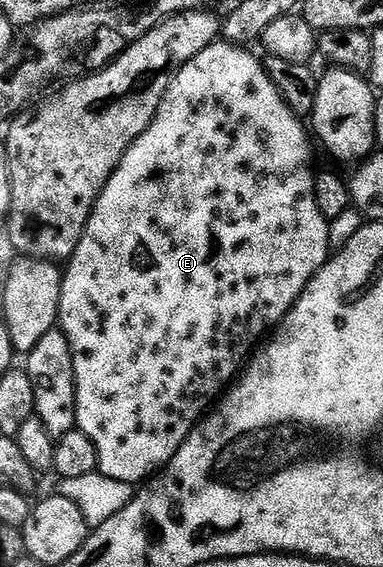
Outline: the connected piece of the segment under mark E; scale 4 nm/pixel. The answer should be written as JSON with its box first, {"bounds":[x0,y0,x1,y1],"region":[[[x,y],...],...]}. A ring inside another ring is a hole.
{"bounds":[58,39,330,483],"region":[[[220,39],[217,40],[216,44],[206,47],[198,55],[194,55],[194,59],[190,59],[190,63],[186,63],[180,70],[172,74],[172,79],[168,82],[168,89],[164,92],[163,99],[160,100],[160,106],[154,115],[154,119],[146,127],[146,131],[142,131],[142,135],[138,135],[138,139],[134,144],[124,152],[124,158],[120,160],[119,167],[112,172],[106,187],[98,195],[96,205],[93,207],[90,219],[84,228],[82,239],[78,243],[74,255],[68,258],[66,262],[68,270],[65,268],[62,273],[62,280],[58,286],[60,291],[58,328],[66,335],[66,339],[70,343],[72,358],[74,359],[76,428],[86,435],[90,435],[90,439],[98,451],[98,459],[100,460],[99,472],[110,479],[127,481],[129,483],[144,483],[163,470],[164,466],[172,460],[172,456],[182,447],[184,440],[196,428],[201,418],[213,408],[217,398],[233,384],[234,378],[241,372],[242,366],[247,362],[253,350],[257,348],[261,338],[273,327],[279,325],[280,320],[292,310],[292,304],[300,298],[302,291],[310,283],[310,279],[328,262],[330,256],[330,248],[328,249],[328,225],[330,225],[330,221],[329,218],[322,215],[322,211],[318,211],[318,203],[314,199],[314,169],[308,166],[308,160],[312,157],[312,149],[308,146],[309,130],[306,128],[305,122],[297,117],[296,112],[288,106],[286,99],[282,99],[278,87],[274,87],[270,75],[264,70],[263,60],[259,56],[256,58],[254,54],[247,53],[248,51],[247,48],[230,45],[227,41]]]}

